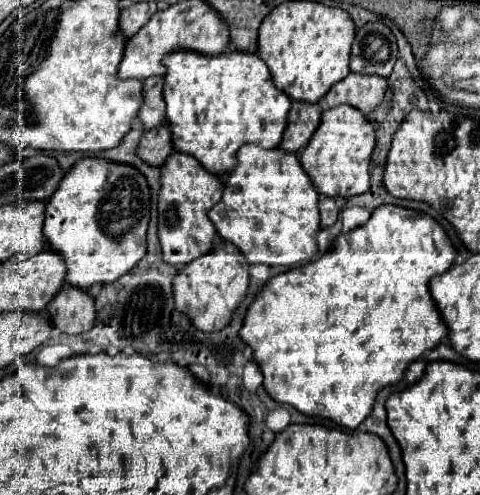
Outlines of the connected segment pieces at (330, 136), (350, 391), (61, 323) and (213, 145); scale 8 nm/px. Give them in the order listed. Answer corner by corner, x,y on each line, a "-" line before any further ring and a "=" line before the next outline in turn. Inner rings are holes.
350,105
324,109
318,129
300,153
300,165
320,195
346,199
362,195
370,189
370,155
374,143
376,133
372,133
368,119
358,109
352,109
=
380,205
368,223
340,233
338,243
320,259
274,275
248,307
240,339
252,349
264,375
266,393
310,417
330,419
356,429
372,411
378,391
404,377
406,367
420,359
448,333
430,297
428,281
444,273
456,257
444,229
426,213
398,205
=
66,285
54,295
46,307
46,313
52,327
70,335
90,331
96,315
94,299
82,289
72,289
72,285
=
228,51
222,55
170,53
164,57
166,121
172,133
172,145
200,161
212,175
226,175
236,165
236,149
246,143
272,149
284,133
290,99
270,81
270,71
256,53

